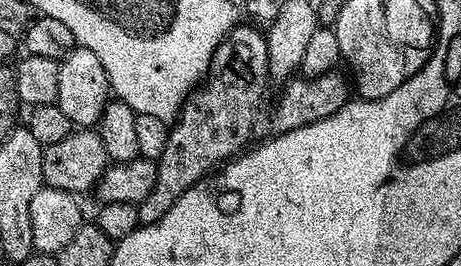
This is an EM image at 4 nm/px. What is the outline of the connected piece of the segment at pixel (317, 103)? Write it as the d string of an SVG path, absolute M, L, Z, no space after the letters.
M235 26L227 32L213 54L209 75L187 97L177 119L170 125L169 142L165 142L165 150L157 162L157 182L153 182L153 190L149 190L138 204L140 225L165 218L173 202L177 202L185 190L228 160L238 157L252 142L262 142L289 130L321 122L321 118L337 114L337 110L347 104L349 80L339 70L299 80L288 79L287 89L274 104L267 41L264 33L255 28Z

